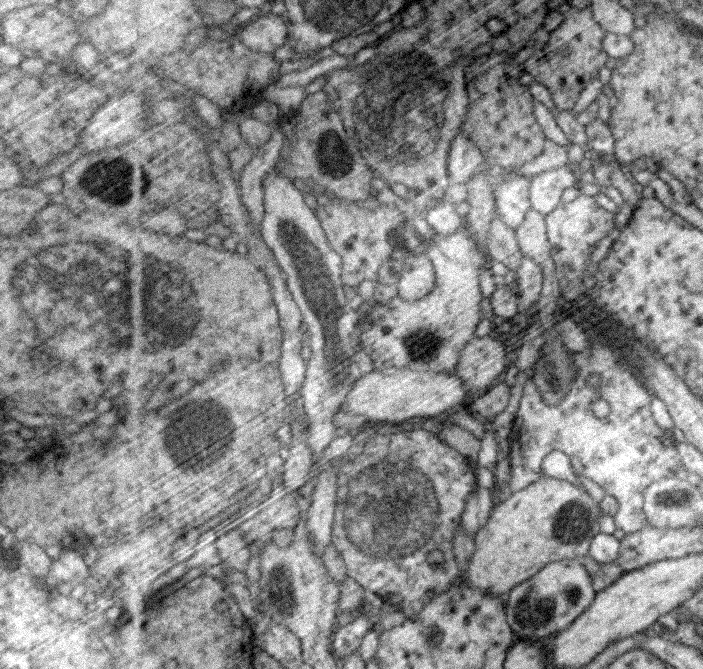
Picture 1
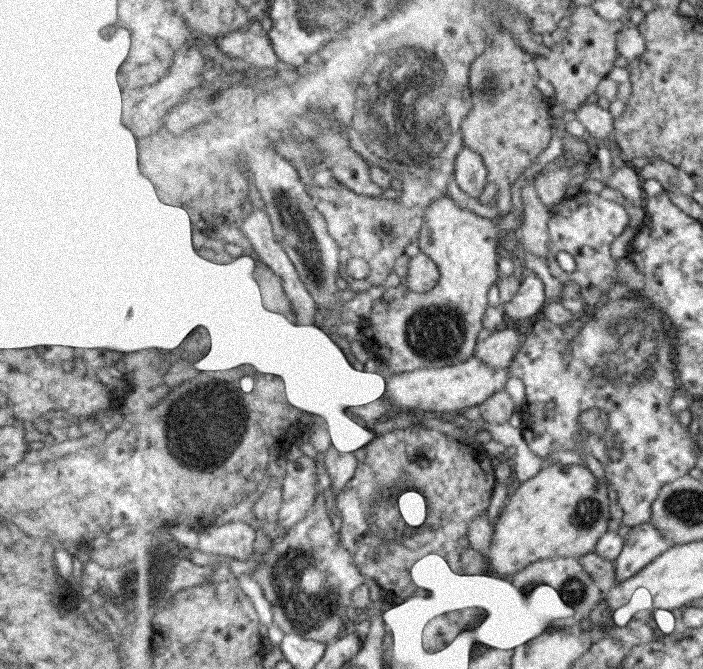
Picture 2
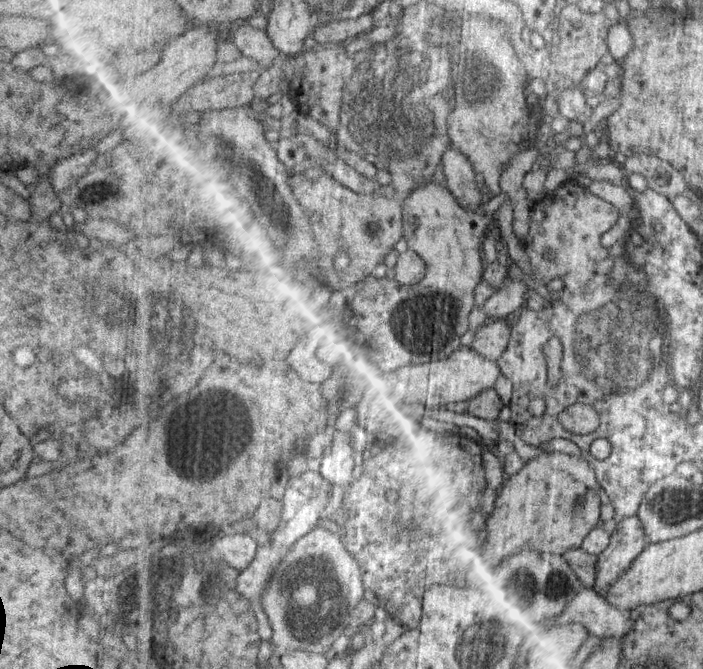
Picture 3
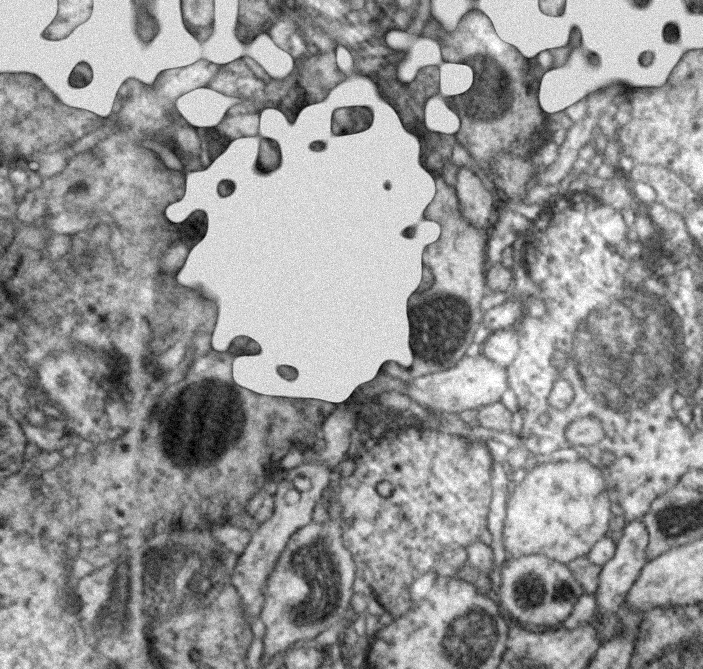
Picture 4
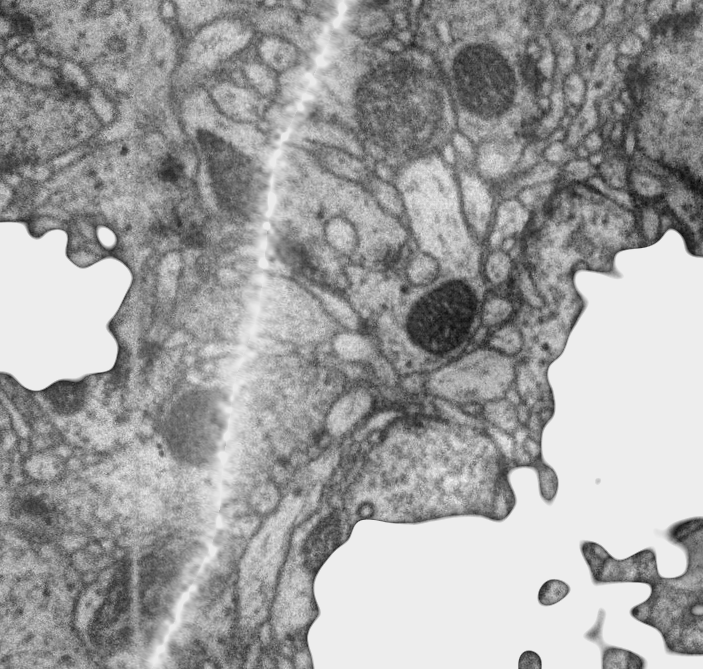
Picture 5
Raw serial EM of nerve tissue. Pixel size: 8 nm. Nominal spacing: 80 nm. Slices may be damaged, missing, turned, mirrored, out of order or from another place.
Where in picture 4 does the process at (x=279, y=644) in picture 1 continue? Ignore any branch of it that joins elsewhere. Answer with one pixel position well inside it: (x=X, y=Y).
(x=303, y=664)

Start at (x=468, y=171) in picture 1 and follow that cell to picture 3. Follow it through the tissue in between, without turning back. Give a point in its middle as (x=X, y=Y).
(x=460, y=175)

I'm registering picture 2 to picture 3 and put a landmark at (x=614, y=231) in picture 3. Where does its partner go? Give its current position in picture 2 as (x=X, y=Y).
(x=627, y=237)

